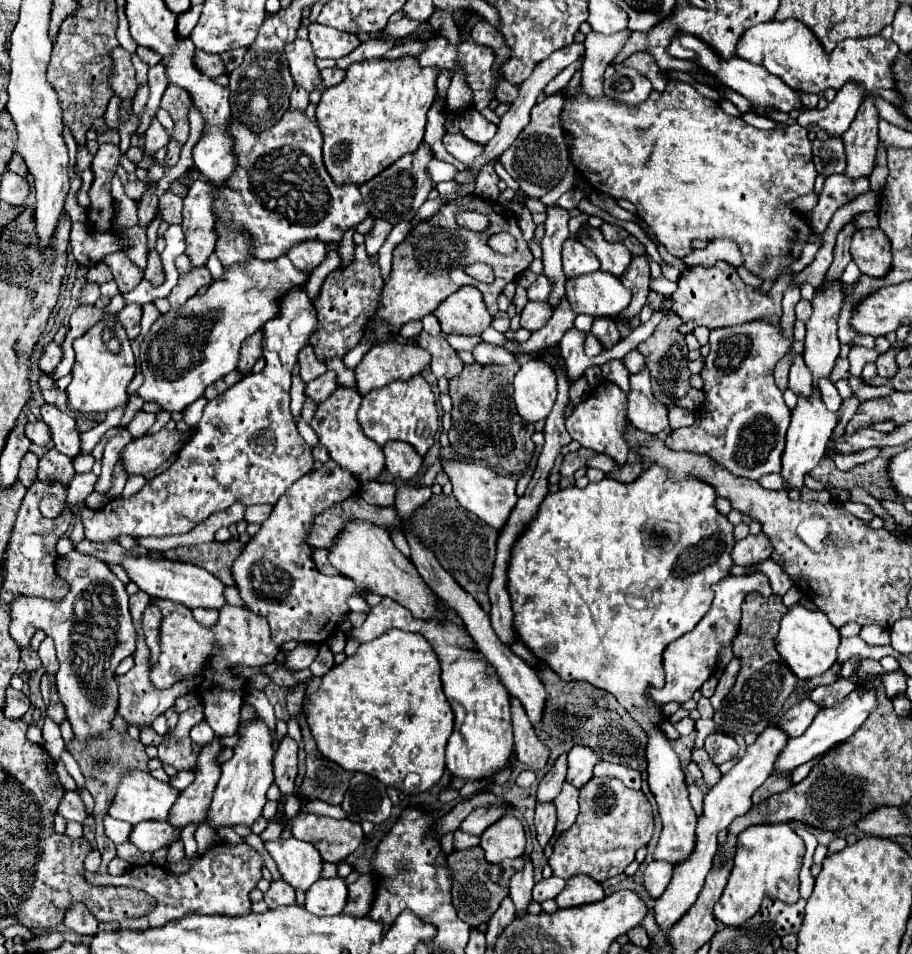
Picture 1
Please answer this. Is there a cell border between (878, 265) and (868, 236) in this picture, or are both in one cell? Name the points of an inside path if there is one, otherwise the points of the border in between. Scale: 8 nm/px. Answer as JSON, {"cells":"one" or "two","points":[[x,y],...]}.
{"cells":"one","points":[[873,251]]}

